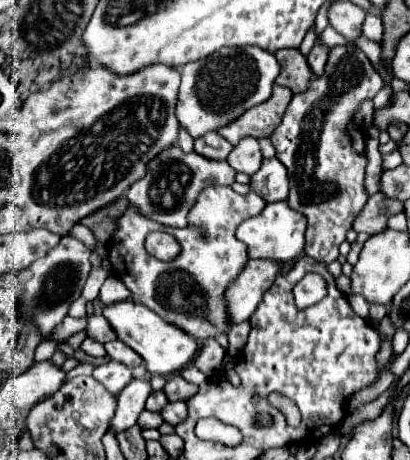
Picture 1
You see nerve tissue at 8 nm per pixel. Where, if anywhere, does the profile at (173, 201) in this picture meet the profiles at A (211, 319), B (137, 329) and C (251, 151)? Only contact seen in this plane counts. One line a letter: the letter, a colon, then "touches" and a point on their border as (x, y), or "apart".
A: touches (187, 213)
B: apart
C: touches (231, 166)

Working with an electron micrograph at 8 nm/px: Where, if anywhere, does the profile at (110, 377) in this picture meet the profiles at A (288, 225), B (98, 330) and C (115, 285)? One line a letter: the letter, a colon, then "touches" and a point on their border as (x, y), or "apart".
A: apart
B: apart
C: apart

